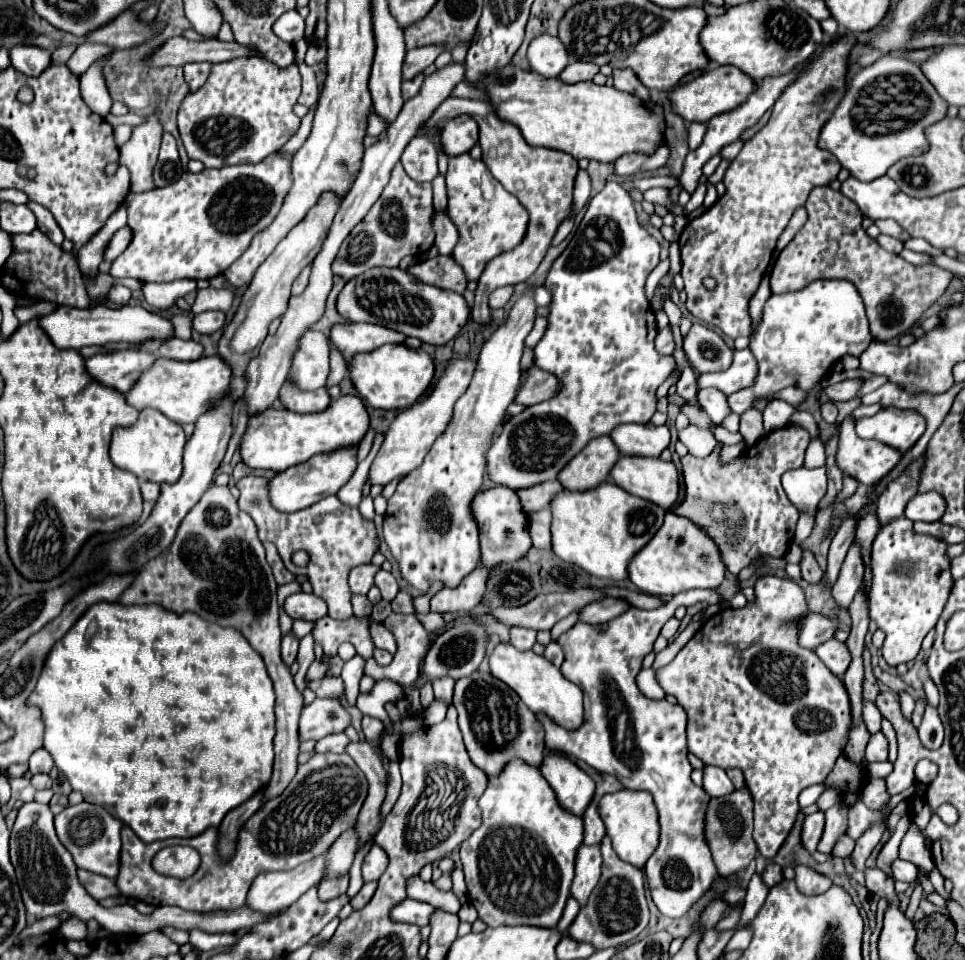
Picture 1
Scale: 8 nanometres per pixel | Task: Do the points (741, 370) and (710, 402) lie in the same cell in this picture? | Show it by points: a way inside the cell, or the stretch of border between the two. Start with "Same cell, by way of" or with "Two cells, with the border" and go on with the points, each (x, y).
Two cells, with the border (699, 390), (702, 390), (703, 388), (716, 388), (722, 391), (722, 393), (724, 393), (725, 396), (727, 396)

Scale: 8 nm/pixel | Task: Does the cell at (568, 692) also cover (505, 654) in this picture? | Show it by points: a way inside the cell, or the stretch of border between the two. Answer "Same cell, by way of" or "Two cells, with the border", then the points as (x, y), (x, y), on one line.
Same cell, by way of (546, 670)

